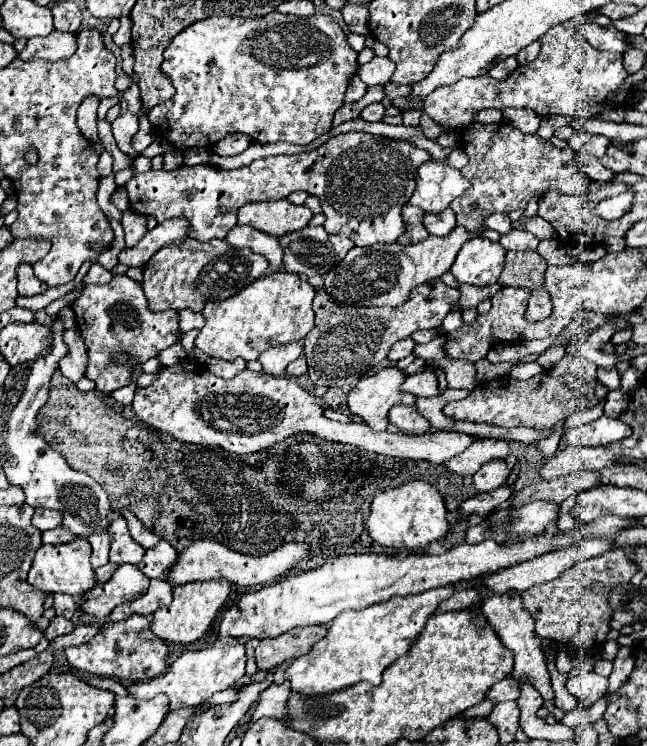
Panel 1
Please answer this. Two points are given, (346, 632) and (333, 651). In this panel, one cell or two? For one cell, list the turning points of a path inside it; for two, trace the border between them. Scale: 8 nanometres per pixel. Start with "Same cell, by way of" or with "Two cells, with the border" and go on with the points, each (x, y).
Same cell, by way of (338, 642)

